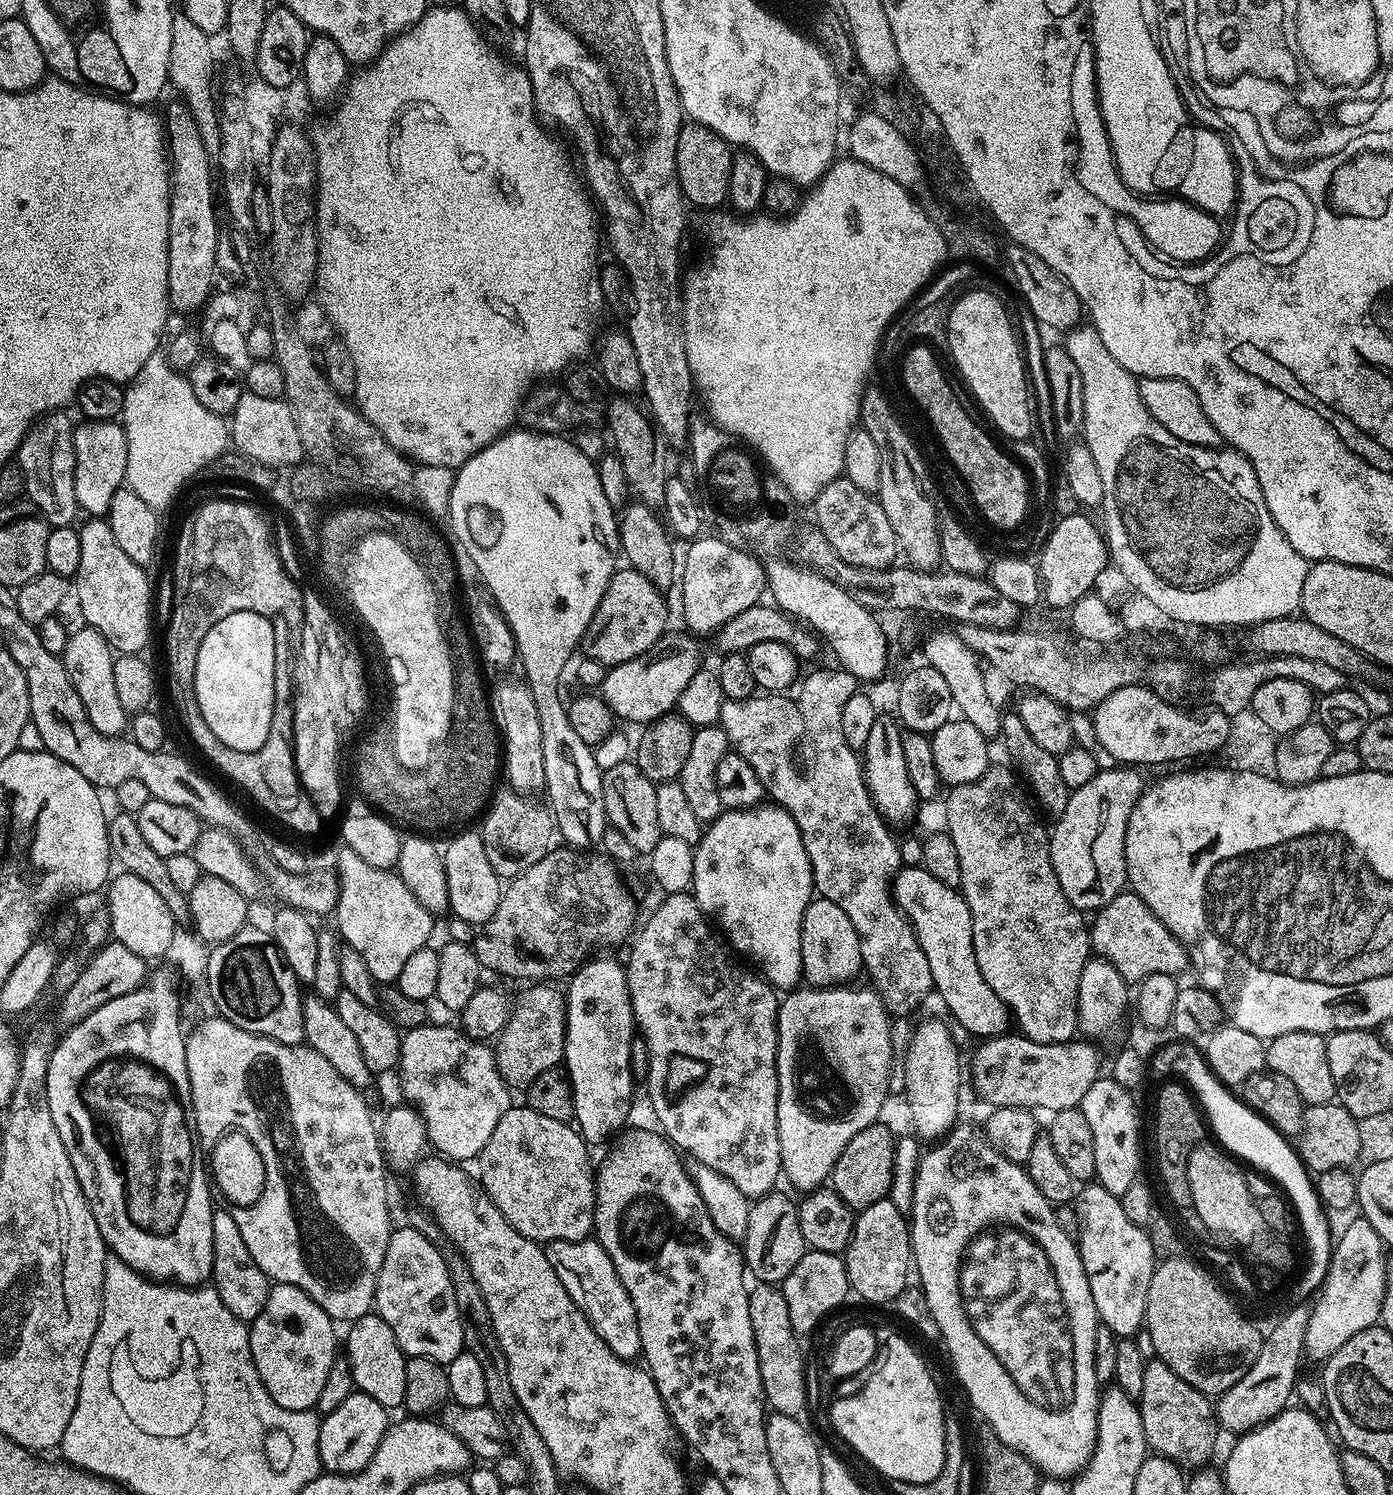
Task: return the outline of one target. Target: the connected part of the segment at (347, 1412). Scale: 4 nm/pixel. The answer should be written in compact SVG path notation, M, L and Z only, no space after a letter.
M354 1390L338 1410L327 1413L320 1420L318 1450L323 1471L337 1476L351 1476L360 1472L374 1458L382 1438L390 1427L389 1409L383 1408L370 1394Z

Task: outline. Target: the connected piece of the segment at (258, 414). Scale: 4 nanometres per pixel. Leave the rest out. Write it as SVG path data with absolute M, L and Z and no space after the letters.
M247 390L241 393L238 406L230 418L230 440L237 451L273 468L286 464L294 466L304 456L297 424L287 401L264 398Z

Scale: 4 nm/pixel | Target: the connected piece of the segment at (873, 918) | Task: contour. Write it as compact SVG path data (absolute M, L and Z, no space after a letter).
M822 758L814 760L816 764L808 776L808 782L802 782L796 788L784 788L784 792L775 792L773 799L779 807L785 808L802 836L810 866L815 891L834 906L846 910L846 918L854 922L854 930L860 936L860 959L866 972L876 979L875 991L883 997L888 1010L896 1017L912 1012L928 995L933 995L930 962L922 954L922 946L916 941L916 935L910 924L902 917L890 893L889 880L901 867L900 845L897 837L892 837L889 825L882 817L880 810L872 802L868 782L864 779L862 762L850 762L842 758Z

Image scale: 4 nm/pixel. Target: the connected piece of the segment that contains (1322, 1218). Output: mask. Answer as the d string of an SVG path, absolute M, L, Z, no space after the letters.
M1172 1038L1169 1044L1164 1044L1153 1056L1150 1056L1150 1072L1161 1078L1171 1077L1171 1072L1177 1072L1179 1079L1194 1093L1207 1123L1212 1123L1216 1131L1215 1139L1233 1157L1239 1158L1245 1165L1253 1164L1257 1173L1263 1174L1269 1181L1280 1183L1279 1191L1286 1197L1291 1211L1294 1213L1294 1220L1300 1223L1300 1232L1308 1243L1308 1269L1300 1280L1298 1292L1300 1297L1306 1298L1310 1292L1315 1293L1323 1284L1328 1273L1328 1264L1332 1261L1332 1250L1334 1245L1331 1242L1330 1228L1328 1226L1328 1213L1320 1202L1320 1195L1316 1192L1316 1185L1313 1177L1300 1159L1297 1149L1292 1148L1287 1139L1281 1136L1277 1128L1271 1128L1265 1120L1252 1111L1239 1095L1236 1096L1231 1087L1215 1076L1212 1067L1204 1059L1203 1051L1195 1048L1195 1043L1184 1038Z

